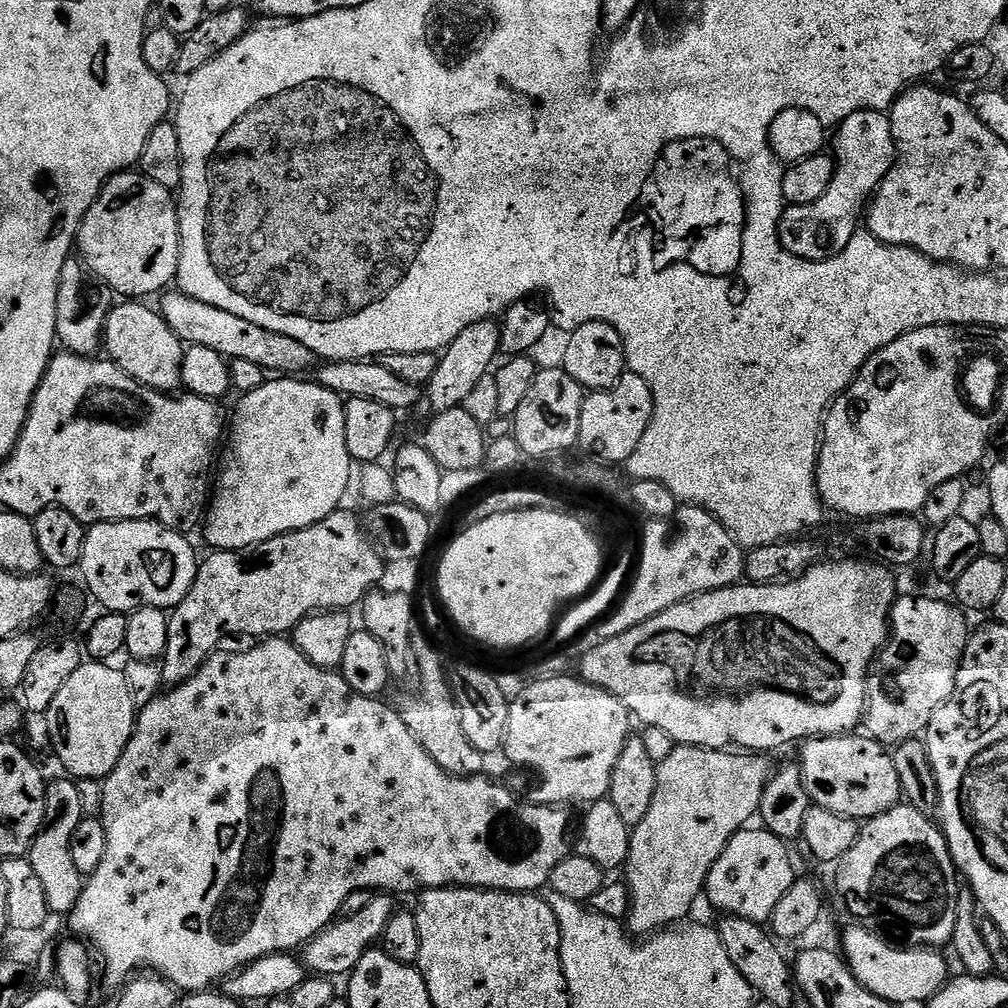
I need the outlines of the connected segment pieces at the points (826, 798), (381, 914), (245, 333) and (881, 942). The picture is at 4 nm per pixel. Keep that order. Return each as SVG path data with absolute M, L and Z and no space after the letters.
M864 734L818 736L809 739L801 748L804 749L798 761L800 776L815 807L867 822L901 803L896 761L889 749L877 740Z
M388 894L373 895L372 901L358 914L337 919L335 922L323 928L312 940L309 940L302 949L304 967L309 973L329 978L347 977L355 969L368 951L377 947L383 941L386 924L398 911L398 904L395 904L393 897Z
M179 290L165 291L159 300L160 315L185 345L206 346L209 350L218 350L218 354L222 354L229 361L254 362L257 366L262 366L268 374L308 374L317 367L318 358L310 350L310 346L302 346L298 338L266 330L254 322L246 322L246 318L238 318L238 314L218 310L218 306L206 306L206 302L198 302L198 298L190 298Z
M852 922L845 930L842 955L854 978L862 987L894 1006L923 1005L934 994L938 994L938 990L950 979L948 964L940 957L939 951L897 946L891 939L860 922Z

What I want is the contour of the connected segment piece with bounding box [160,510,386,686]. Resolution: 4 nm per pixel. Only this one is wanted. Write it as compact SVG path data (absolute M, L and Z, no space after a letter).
M337 510L331 512L322 522L318 522L309 528L303 528L297 532L288 532L284 536L275 536L261 544L255 544L250 550L241 550L238 552L222 552L213 551L212 556L203 557L202 563L196 569L196 577L194 578L194 586L190 586L190 594L186 594L186 598L182 598L182 602L178 607L171 609L168 621L170 622L170 642L166 642L166 650L164 651L164 659L160 664L160 673L164 679L165 685L175 686L186 683L196 671L201 668L209 658L221 647L220 644L227 636L256 636L255 638L280 638L285 634L291 633L293 628L299 626L307 616L315 616L318 612L331 612L333 610L349 610L356 604L361 603L369 592L379 585L383 578L384 567L386 561L383 556L376 550L376 545L372 543L365 525L352 512L344 512L345 510Z

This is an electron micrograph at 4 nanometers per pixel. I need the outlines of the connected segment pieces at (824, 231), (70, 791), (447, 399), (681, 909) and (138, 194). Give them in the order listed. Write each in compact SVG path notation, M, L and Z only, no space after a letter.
M849 112L843 117L840 129L836 132L836 140L844 144L844 149L834 156L832 181L820 198L809 204L794 204L785 207L780 214L778 238L782 246L790 254L803 260L828 260L831 256L839 256L842 250L854 238L862 224L862 217L882 178L892 168L896 147L892 141L892 121L884 112Z
M72 778L51 781L46 794L46 810L44 811L44 825L32 844L30 859L34 866L34 874L46 889L46 900L49 913L71 913L72 907L78 902L86 883L85 877L80 875L78 866L74 866L74 857L70 854L70 844L74 838L74 830L86 818L82 806L82 794L79 783Z
M489 318L474 322L474 326L466 326L466 330L462 330L462 334L458 334L458 338L454 338L454 342L450 342L439 353L434 378L430 378L426 385L426 404L428 400L431 411L445 412L467 405L467 400L475 394L476 387L483 382L484 375L493 371L497 363L496 356L500 355L500 325L495 319Z
M677 746L670 758L658 765L650 814L646 814L646 818L631 829L626 883L628 893L632 895L632 908L628 911L626 928L633 937L647 938L689 919L688 911L695 906L699 896L701 899L710 870L714 862L718 862L726 842L730 842L733 834L751 821L748 820L751 816L759 813L770 775L768 759L764 754L737 754L732 750Z
M136 170L119 172L117 176L112 176L104 184L104 188L98 194L94 206L90 206L86 218L80 224L80 231L78 233L78 256L79 259L84 261L85 266L87 266L101 282L112 288L113 293L115 293L117 297L148 298L144 296L154 295L153 297L155 297L157 294L163 293L176 279L178 258L180 257L180 214L173 193L164 186L158 186L158 182L154 182L150 177Z

